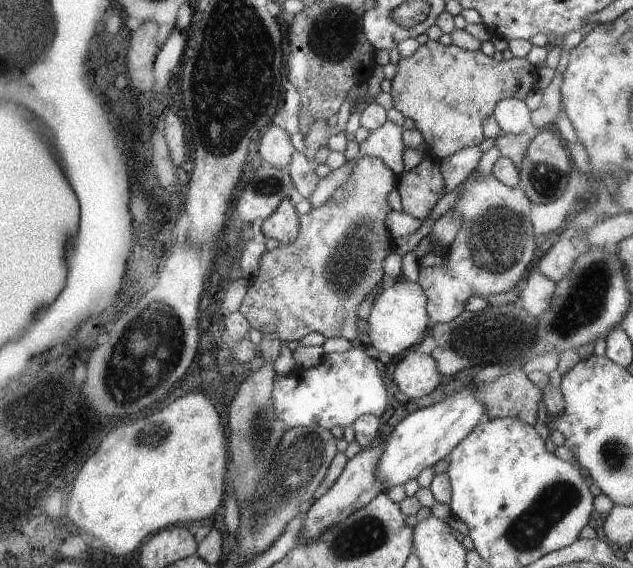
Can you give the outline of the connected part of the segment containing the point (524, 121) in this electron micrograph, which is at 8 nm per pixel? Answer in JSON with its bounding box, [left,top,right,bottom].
[494,99,534,135]

